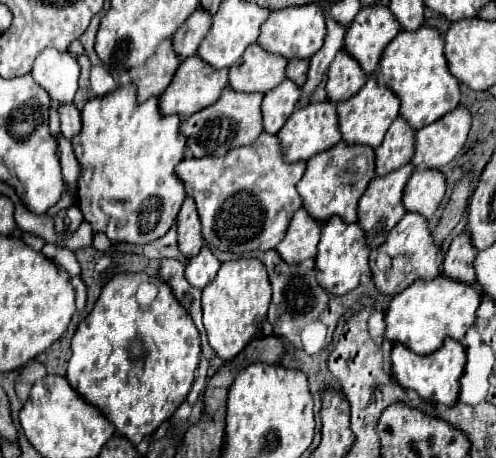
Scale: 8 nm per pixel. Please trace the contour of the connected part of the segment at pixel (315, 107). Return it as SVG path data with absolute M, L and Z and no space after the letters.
M324 100L324 102L310 102L304 108L298 108L292 112L284 128L278 132L278 138L282 142L282 150L288 162L298 162L298 160L308 160L314 154L328 150L336 146L342 140L340 126L338 126L338 112L334 102Z

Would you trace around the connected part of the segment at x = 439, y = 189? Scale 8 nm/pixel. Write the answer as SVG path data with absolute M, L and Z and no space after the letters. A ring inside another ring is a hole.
M418 168L408 180L402 196L402 204L408 212L424 214L432 218L446 194L446 176L434 168Z

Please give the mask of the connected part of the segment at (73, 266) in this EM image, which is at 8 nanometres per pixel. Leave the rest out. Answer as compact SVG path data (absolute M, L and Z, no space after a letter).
M46 244L42 252L44 252L50 260L58 262L60 266L64 266L70 276L80 276L82 270L80 270L80 264L78 264L78 260L76 260L76 256L74 256L72 250L62 248L62 246L56 246L56 244Z

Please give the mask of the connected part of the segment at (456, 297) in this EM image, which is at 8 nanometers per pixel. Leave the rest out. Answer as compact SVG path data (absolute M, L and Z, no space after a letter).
M448 276L434 280L416 280L404 292L396 294L386 310L386 334L390 342L400 342L416 354L430 354L438 350L446 336L460 340L468 328L474 326L476 310L480 306L480 292L472 284L456 282Z

